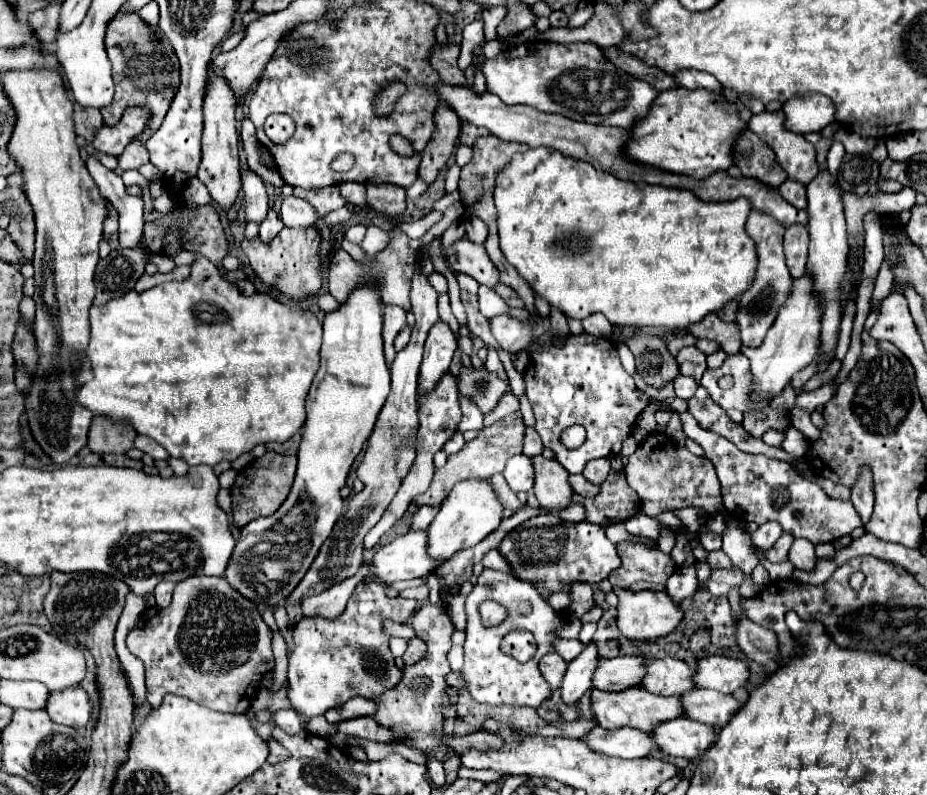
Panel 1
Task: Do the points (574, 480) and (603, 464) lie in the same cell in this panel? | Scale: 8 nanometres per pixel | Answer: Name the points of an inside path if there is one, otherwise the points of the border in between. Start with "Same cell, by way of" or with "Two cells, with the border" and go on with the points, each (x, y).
Two cells, with the border (582, 474), (587, 481), (590, 481), (591, 483), (593, 483), (593, 485), (599, 486)

